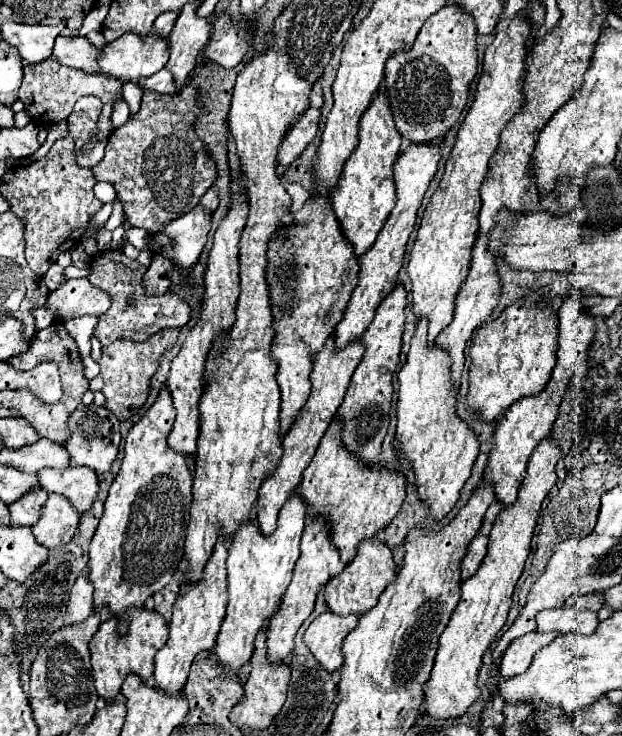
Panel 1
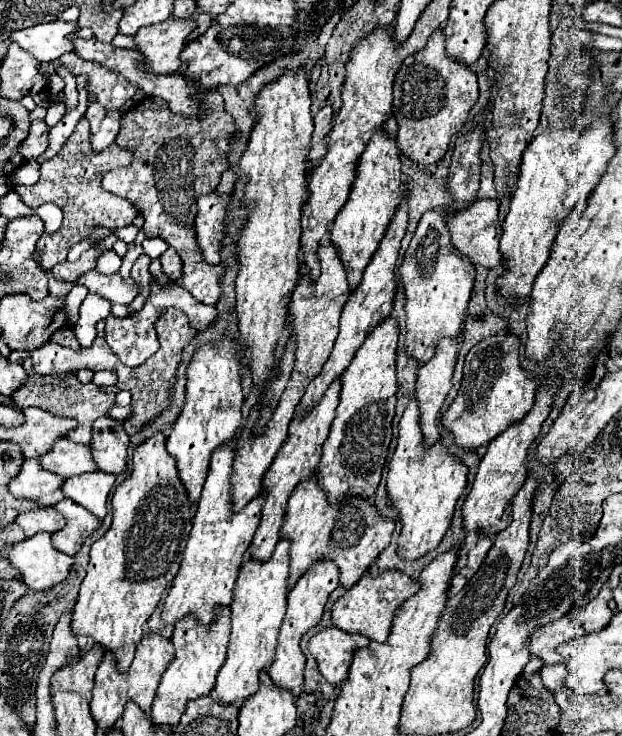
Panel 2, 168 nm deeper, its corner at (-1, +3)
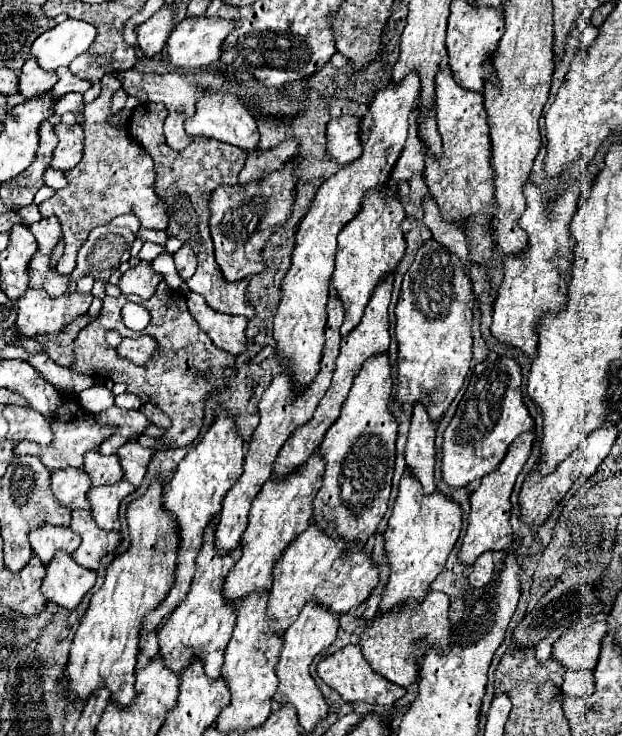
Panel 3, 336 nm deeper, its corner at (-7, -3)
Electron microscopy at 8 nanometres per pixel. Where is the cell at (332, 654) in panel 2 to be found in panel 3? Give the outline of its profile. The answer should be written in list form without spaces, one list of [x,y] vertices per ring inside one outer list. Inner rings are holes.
[[[345,646],[343,650],[335,652],[333,656],[323,658],[317,664],[317,674],[327,686],[337,690],[345,702],[367,702],[367,704],[377,704],[377,706],[391,708],[397,700],[401,700],[407,694],[405,688],[401,688],[397,684],[391,684],[381,674],[373,672],[371,666],[367,664],[367,660],[363,658],[359,646]]]

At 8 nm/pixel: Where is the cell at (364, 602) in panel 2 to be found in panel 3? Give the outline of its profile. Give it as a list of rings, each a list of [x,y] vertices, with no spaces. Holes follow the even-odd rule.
[[[427,592],[421,604],[403,604],[393,608],[387,614],[375,616],[373,624],[367,626],[361,634],[361,652],[371,664],[371,668],[391,680],[397,686],[409,688],[417,682],[419,676],[419,658],[429,650],[437,650],[439,654],[449,648],[449,596],[443,592]]]

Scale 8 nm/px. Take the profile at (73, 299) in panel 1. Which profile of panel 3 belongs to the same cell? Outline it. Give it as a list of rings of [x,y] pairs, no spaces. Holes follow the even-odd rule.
[[[141,260],[139,266],[129,268],[119,282],[119,288],[123,294],[135,294],[143,300],[149,300],[155,294],[155,288],[163,282],[165,278],[161,274],[157,274],[151,268],[151,262]]]

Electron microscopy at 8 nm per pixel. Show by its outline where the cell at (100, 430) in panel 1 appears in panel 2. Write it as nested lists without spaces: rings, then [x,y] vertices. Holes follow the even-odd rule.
[[[105,416],[93,424],[93,438],[89,442],[93,460],[101,472],[121,474],[127,462],[129,434],[125,434],[121,422]]]

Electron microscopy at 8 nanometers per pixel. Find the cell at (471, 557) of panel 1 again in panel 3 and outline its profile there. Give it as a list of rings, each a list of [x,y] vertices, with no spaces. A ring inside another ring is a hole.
[[[485,552],[477,558],[477,562],[473,564],[473,572],[469,576],[469,584],[471,588],[483,588],[491,578],[493,578],[493,570],[495,570],[495,562],[493,562],[493,552]]]

